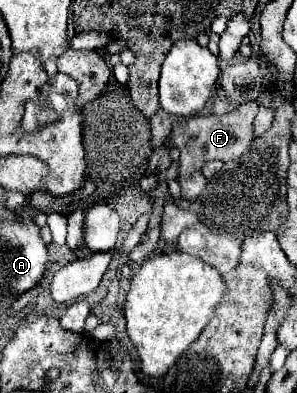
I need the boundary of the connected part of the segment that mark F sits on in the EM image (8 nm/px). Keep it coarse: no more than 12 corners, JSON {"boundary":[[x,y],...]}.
{"boundary":[[258,104],[192,116],[172,128],[178,176],[240,158]]}

